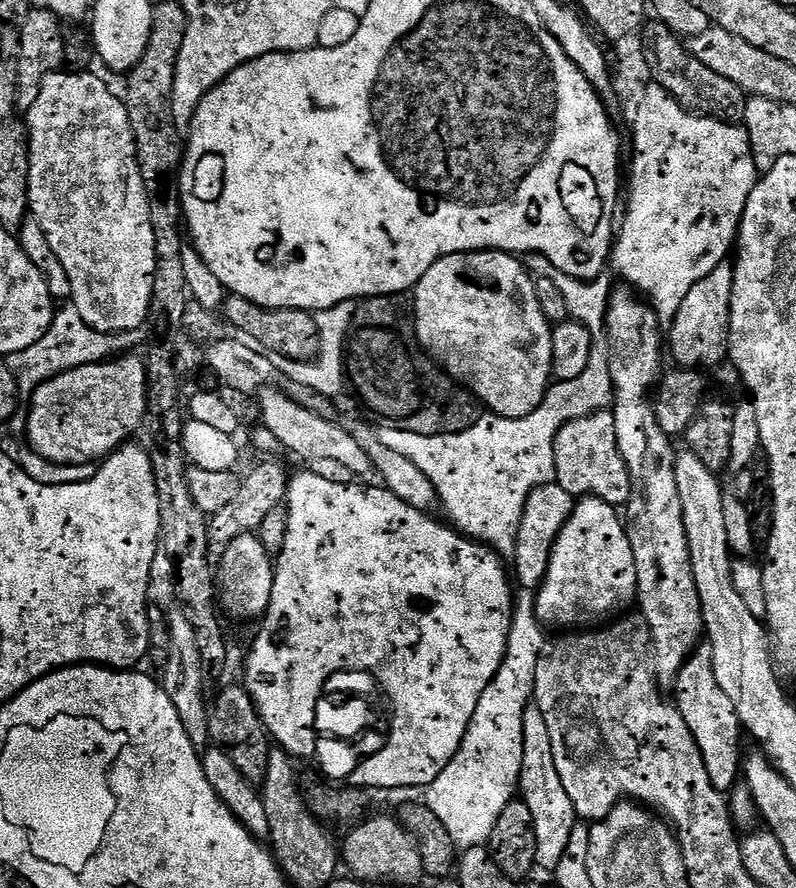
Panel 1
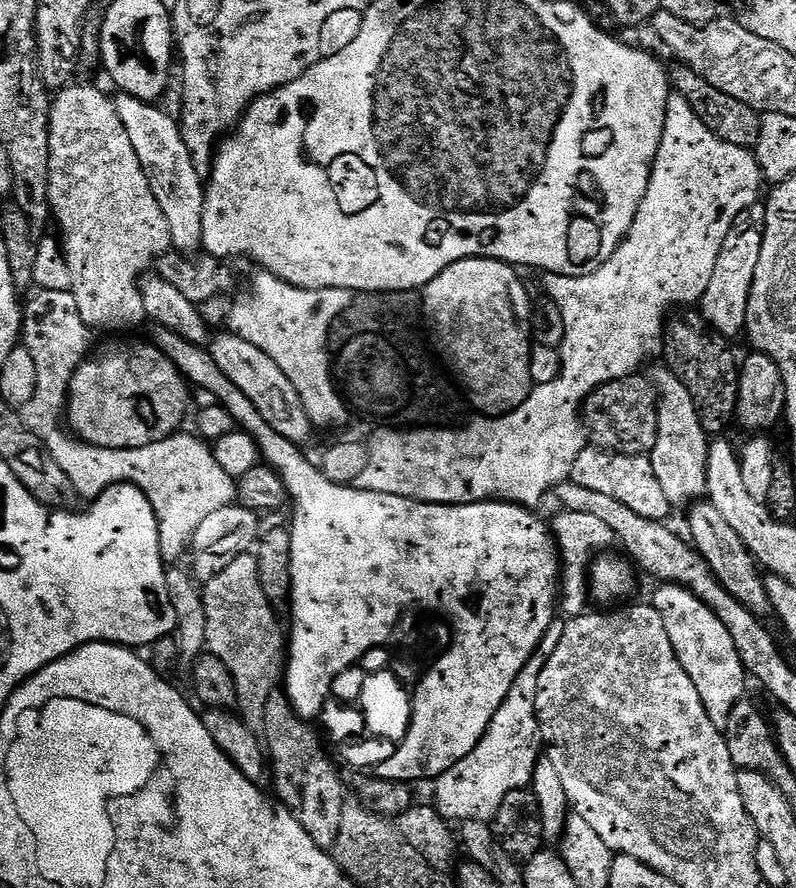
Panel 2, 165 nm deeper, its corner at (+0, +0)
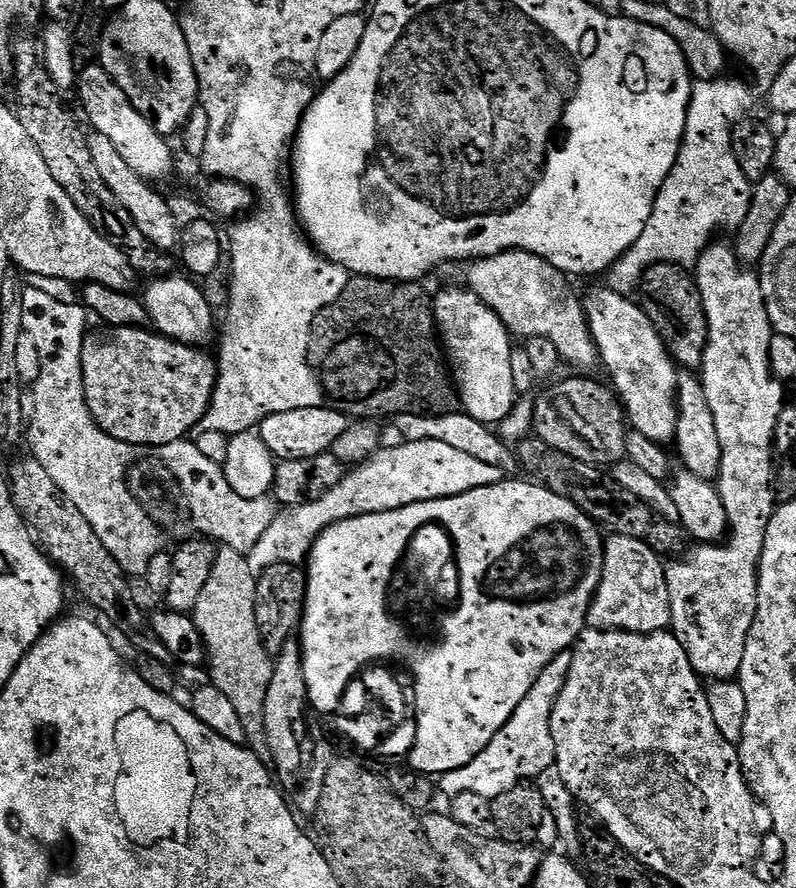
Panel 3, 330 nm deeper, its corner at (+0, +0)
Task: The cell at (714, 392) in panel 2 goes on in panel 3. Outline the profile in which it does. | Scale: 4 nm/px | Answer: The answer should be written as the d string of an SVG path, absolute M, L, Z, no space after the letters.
M679 264L650 266L638 285L638 303L668 348L669 356L683 367L685 364L685 369L696 370L701 367L708 345L708 315L695 279L684 272L687 271Z

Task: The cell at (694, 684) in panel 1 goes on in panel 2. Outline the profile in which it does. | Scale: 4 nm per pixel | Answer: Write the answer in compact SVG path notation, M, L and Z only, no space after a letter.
M661 583L657 588L650 603L662 616L662 626L670 636L670 646L674 648L682 670L690 674L690 682L694 682L694 690L698 690L698 698L702 700L708 717L717 726L723 725L730 710L746 696L746 673L734 642L726 626L690 589L668 583Z

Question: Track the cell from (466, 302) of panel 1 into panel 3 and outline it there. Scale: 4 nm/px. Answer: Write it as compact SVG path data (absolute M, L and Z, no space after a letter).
M467 287L444 288L436 294L440 298L436 312L440 312L440 328L444 328L443 349L454 373L462 412L487 426L503 425L518 399L514 374L510 371L513 337L498 314Z

